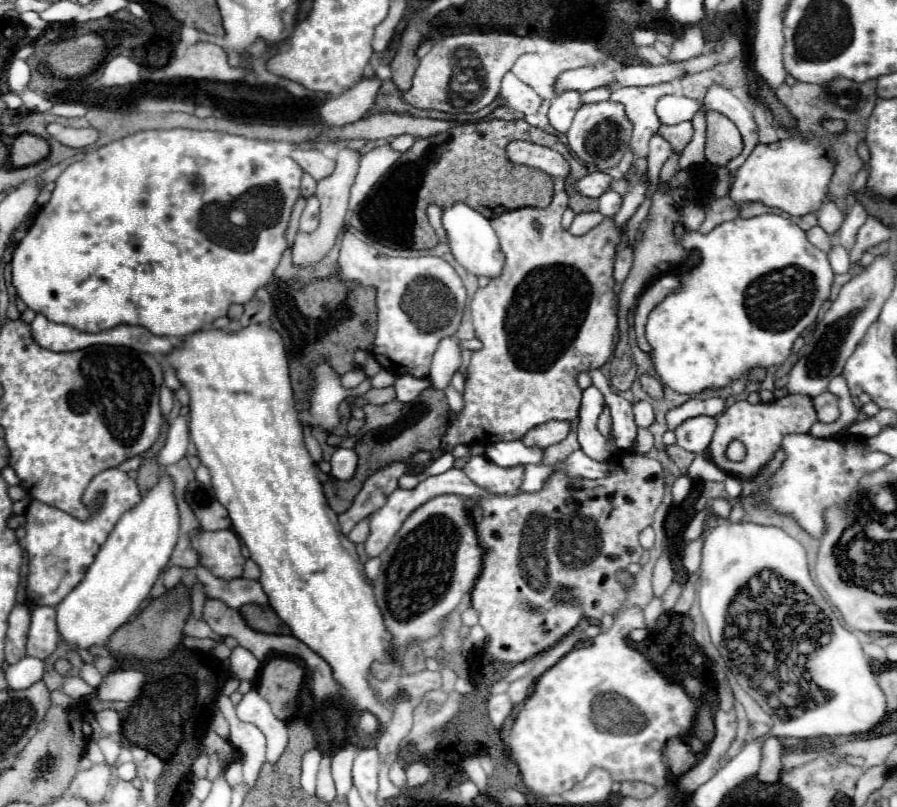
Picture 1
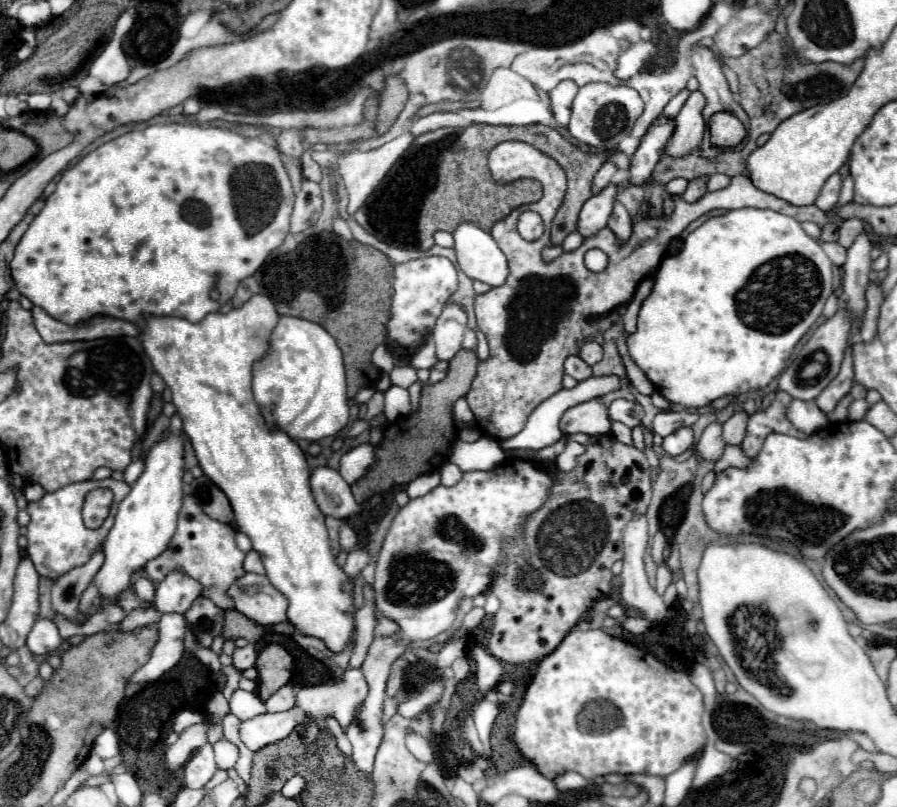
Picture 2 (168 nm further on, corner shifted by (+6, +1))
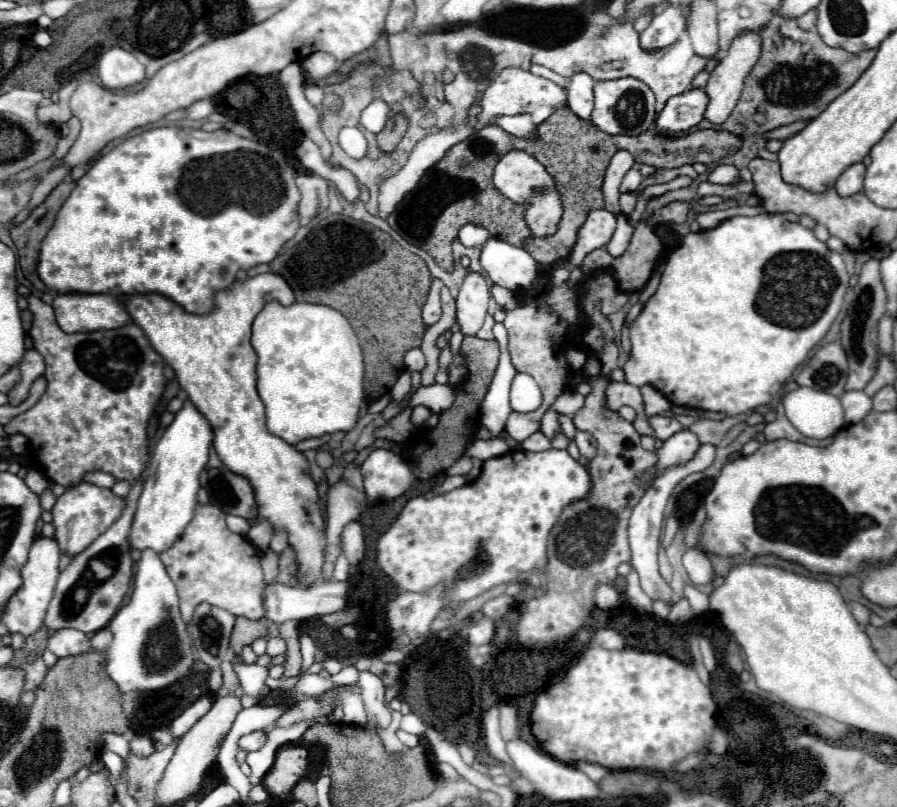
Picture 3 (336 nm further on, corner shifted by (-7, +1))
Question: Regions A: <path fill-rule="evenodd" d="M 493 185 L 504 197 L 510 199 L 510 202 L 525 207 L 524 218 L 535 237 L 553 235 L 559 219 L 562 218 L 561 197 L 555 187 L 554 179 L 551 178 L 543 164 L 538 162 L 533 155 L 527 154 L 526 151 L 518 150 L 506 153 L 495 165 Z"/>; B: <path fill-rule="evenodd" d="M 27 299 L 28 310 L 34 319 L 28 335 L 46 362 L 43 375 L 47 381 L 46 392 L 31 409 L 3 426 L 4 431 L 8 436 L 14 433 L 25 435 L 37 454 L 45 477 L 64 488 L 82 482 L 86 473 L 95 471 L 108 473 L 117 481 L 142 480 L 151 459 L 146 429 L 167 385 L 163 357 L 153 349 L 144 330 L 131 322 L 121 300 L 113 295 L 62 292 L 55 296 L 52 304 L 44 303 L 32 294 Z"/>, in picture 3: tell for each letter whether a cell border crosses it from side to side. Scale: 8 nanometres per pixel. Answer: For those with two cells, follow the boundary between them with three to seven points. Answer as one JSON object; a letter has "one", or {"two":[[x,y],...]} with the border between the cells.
{"A":"one","B":{"two":[[51,304],[55,321],[66,332],[113,328],[121,326],[128,321],[130,322]]}}

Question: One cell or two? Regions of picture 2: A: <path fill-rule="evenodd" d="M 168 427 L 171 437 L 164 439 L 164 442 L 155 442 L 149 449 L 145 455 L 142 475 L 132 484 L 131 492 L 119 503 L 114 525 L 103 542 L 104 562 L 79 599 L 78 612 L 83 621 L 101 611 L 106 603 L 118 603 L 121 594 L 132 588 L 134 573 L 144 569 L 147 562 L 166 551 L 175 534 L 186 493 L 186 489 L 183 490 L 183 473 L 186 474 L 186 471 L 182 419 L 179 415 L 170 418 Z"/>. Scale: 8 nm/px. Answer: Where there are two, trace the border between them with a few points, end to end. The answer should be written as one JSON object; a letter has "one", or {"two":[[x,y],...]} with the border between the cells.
{"A":"one"}

